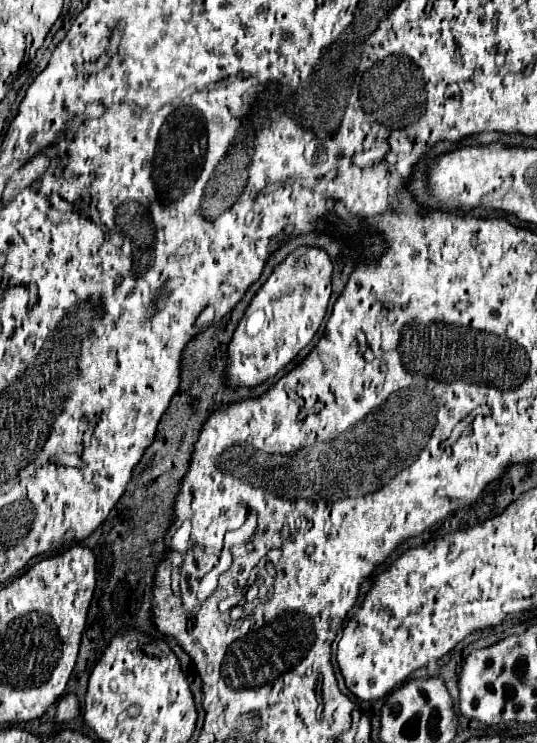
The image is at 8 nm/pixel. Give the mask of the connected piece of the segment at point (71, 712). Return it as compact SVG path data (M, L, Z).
M68 694L68 696L64 696L64 698L60 700L60 704L58 704L56 722L58 722L58 724L68 724L68 722L74 720L76 716L78 716L78 700L76 700L72 694Z

